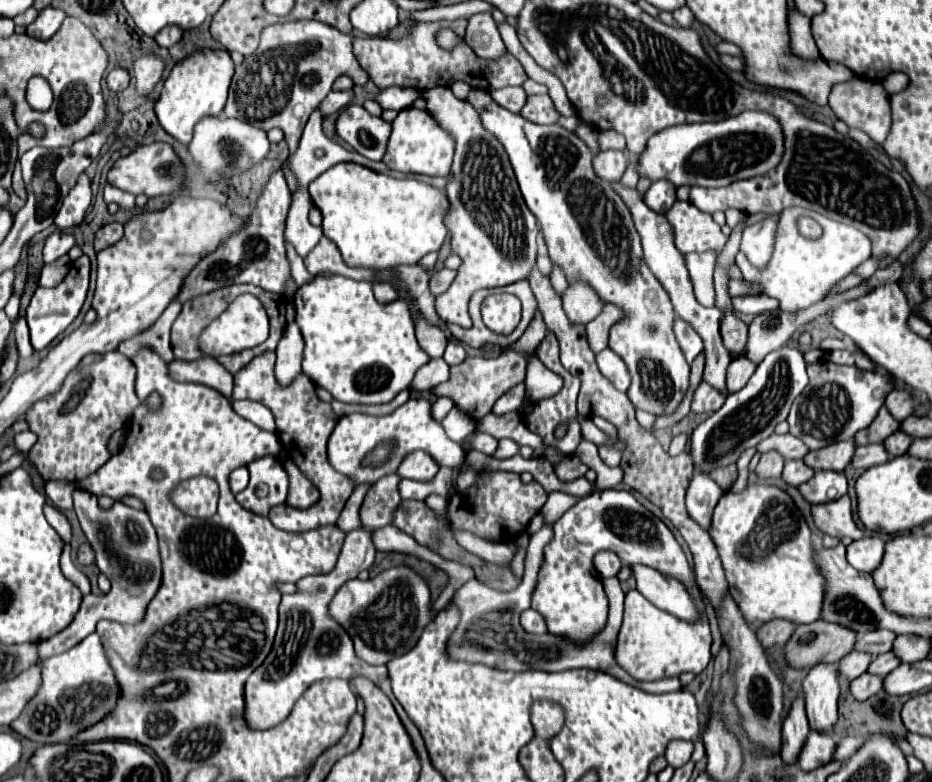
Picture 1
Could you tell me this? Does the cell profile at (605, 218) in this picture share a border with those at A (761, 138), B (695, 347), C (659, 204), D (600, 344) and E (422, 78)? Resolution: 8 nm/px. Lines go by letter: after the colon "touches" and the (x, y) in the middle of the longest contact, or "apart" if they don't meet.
A: apart
B: touches (678, 343)
C: apart
D: touches (616, 322)
E: touches (482, 89)

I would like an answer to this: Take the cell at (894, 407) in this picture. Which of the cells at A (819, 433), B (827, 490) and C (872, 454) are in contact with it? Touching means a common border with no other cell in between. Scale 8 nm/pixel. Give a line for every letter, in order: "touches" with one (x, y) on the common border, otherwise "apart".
A: touches (886, 396)
B: apart
C: apart

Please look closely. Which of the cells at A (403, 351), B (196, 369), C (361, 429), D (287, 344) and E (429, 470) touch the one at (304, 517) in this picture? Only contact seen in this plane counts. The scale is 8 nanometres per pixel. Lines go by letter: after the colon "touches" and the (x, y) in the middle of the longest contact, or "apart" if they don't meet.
A: touches (309, 377)
B: touches (233, 386)
C: touches (330, 462)
D: touches (276, 376)
E: apart

